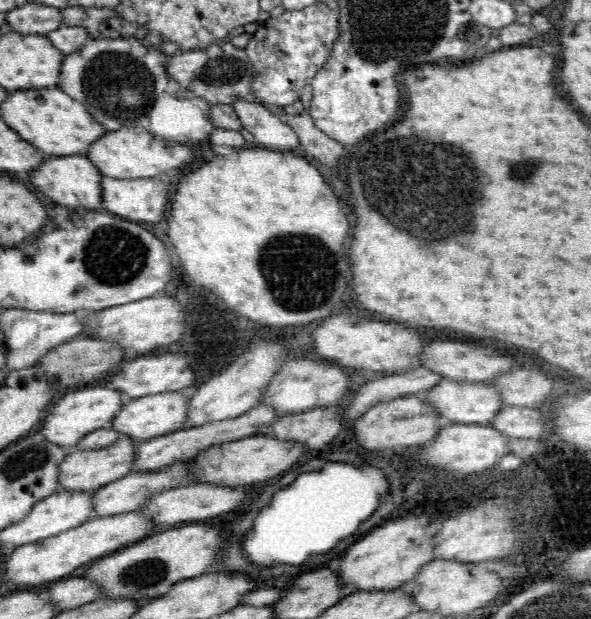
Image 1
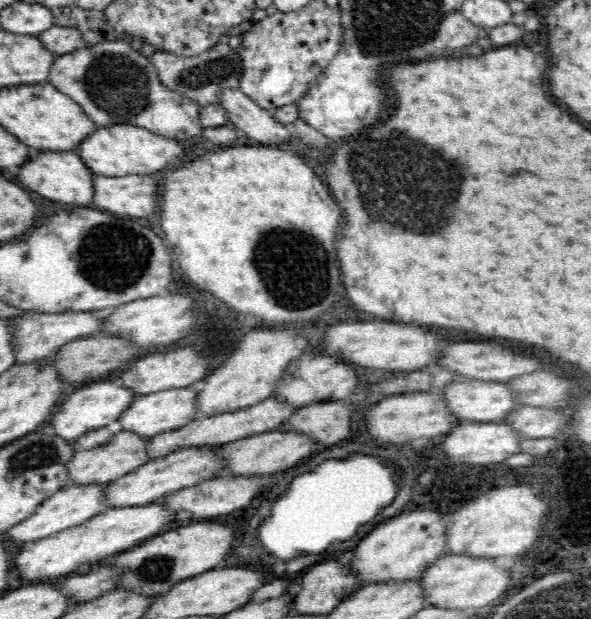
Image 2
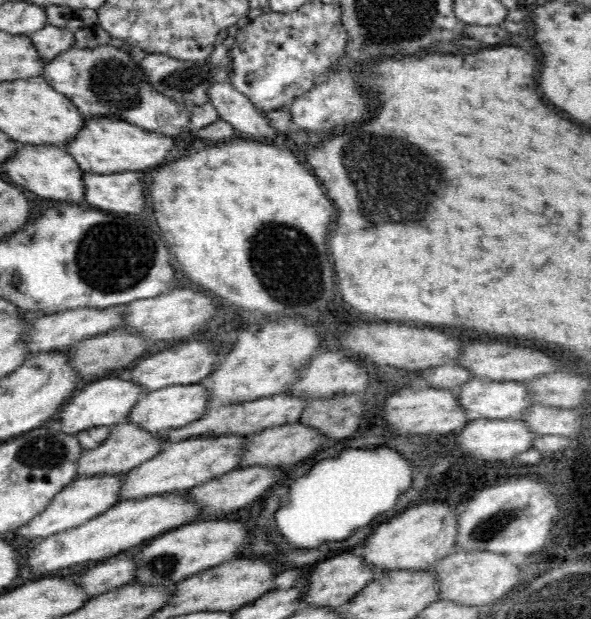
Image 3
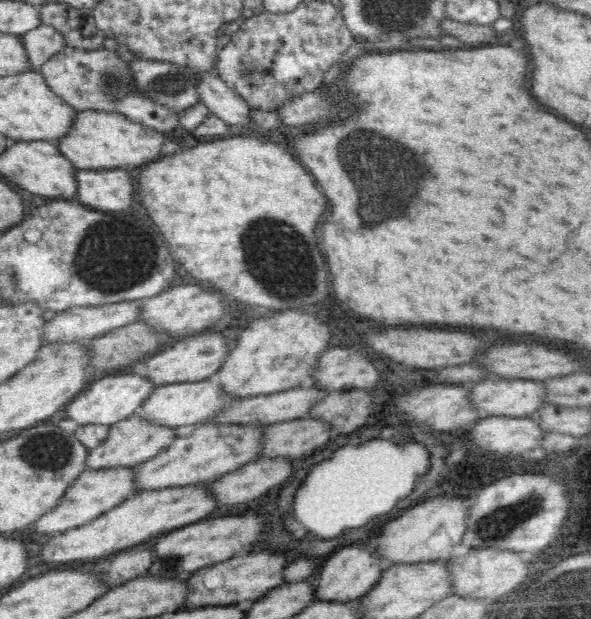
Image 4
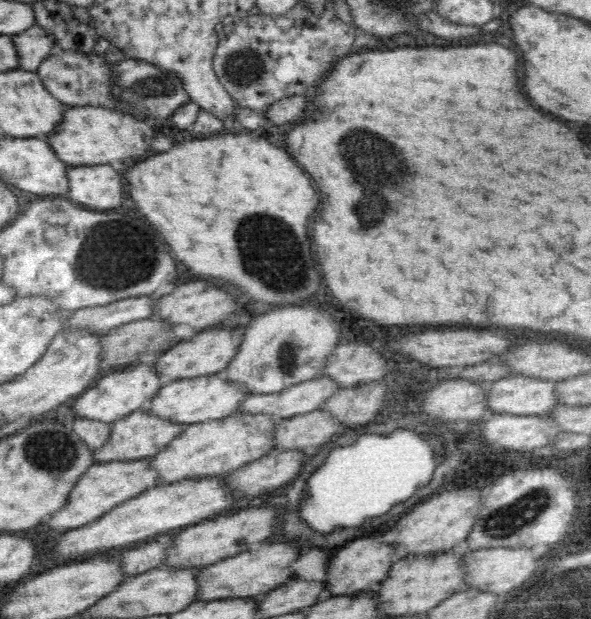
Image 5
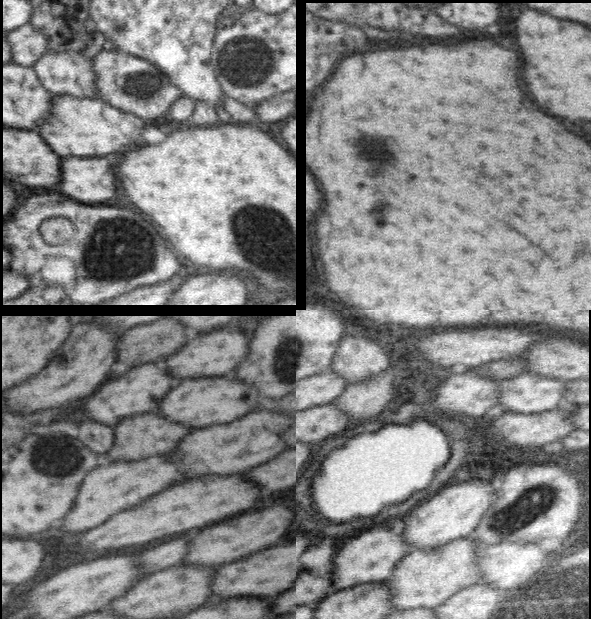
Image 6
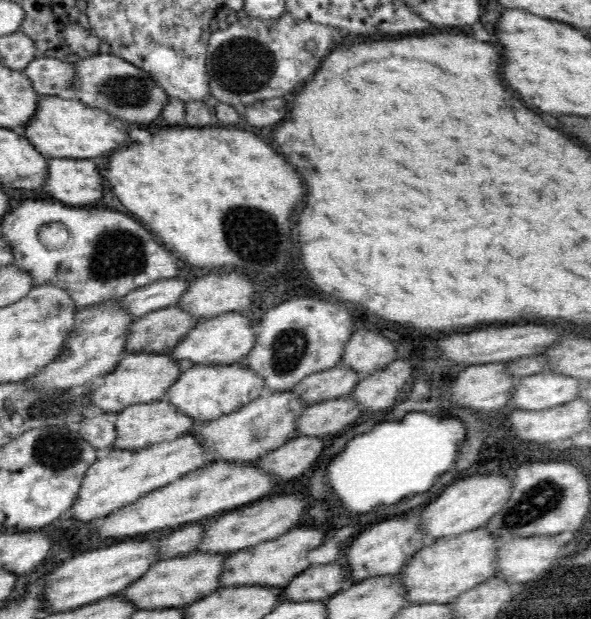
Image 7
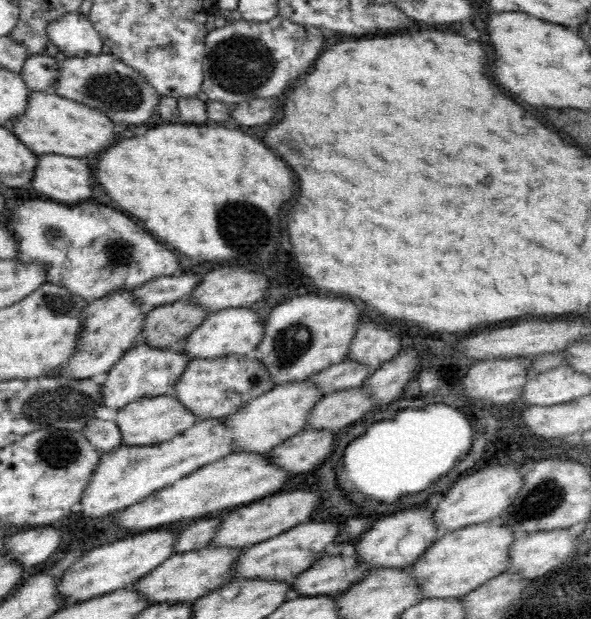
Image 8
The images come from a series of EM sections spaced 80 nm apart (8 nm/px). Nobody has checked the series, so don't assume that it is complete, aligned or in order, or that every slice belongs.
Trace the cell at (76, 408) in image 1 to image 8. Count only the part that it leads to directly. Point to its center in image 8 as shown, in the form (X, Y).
(142, 372)

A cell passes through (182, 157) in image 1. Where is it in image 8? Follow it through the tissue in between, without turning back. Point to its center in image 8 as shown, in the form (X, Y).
(54, 125)

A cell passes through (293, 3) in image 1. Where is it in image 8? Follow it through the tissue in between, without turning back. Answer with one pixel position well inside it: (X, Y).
(259, 2)

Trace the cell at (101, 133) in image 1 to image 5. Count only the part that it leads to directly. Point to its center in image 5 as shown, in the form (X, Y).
(16, 105)

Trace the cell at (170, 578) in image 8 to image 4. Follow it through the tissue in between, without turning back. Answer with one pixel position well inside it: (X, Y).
(142, 598)

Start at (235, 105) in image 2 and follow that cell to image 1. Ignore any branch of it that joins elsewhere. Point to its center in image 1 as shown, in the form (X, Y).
(263, 126)

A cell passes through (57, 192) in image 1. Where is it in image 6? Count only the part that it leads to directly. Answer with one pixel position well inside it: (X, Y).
(25, 156)

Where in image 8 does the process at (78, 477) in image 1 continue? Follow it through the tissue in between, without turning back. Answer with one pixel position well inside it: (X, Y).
(150, 421)

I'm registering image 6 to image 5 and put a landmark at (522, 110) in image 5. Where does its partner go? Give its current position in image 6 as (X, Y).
(532, 113)

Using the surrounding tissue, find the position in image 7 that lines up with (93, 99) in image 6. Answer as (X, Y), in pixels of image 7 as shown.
(90, 104)

